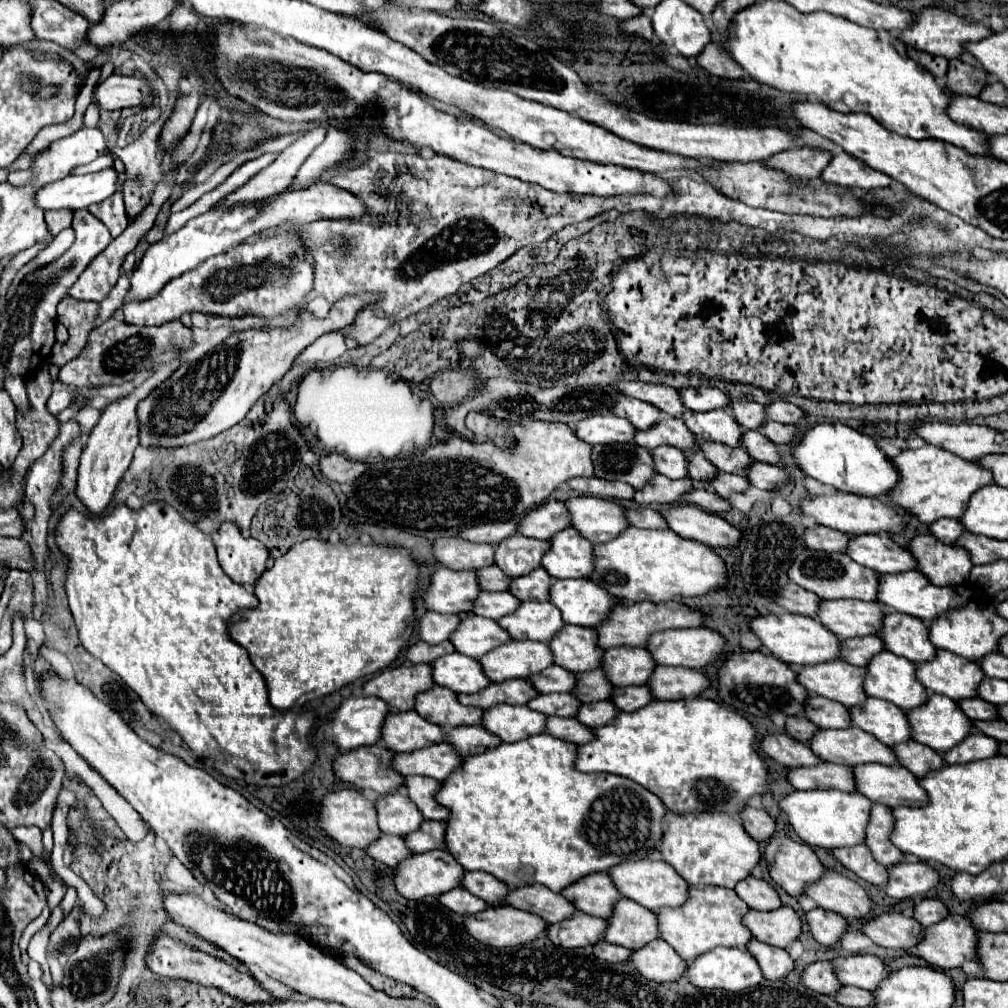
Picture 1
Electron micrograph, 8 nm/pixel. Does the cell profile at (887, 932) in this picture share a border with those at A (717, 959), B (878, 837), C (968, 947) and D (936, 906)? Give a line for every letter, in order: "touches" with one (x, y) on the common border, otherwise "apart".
A: apart
B: apart
C: touches (918, 940)
D: touches (918, 922)

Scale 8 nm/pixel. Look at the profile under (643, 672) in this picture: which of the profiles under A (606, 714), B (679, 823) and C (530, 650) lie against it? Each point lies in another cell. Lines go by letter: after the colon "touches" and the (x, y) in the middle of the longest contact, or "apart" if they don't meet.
A: apart
B: apart
C: apart

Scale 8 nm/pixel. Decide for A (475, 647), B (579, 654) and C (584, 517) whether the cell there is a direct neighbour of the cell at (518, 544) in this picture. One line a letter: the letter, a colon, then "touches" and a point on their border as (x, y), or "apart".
A: apart
B: apart
C: apart

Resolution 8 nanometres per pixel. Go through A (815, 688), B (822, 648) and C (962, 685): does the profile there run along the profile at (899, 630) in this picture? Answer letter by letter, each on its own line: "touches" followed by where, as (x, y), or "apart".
A: apart
B: apart
C: touches (928, 660)

